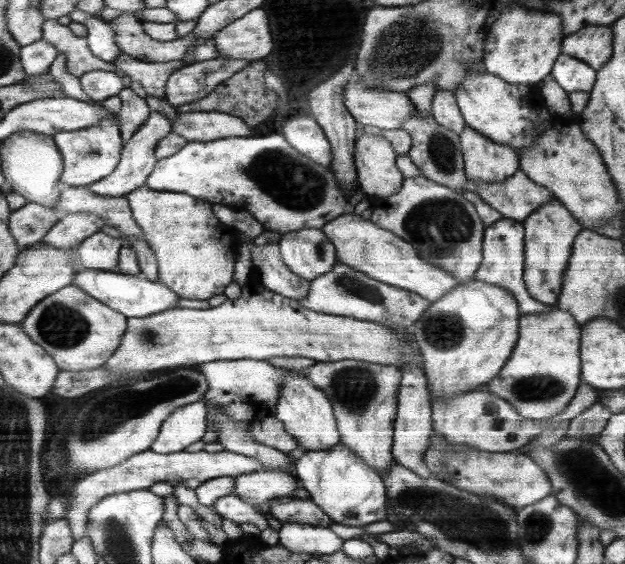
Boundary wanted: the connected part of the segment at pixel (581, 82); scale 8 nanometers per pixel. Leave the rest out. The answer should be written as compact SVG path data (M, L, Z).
M562 53L552 67L551 75L565 91L587 91L595 89L599 72L584 60Z

